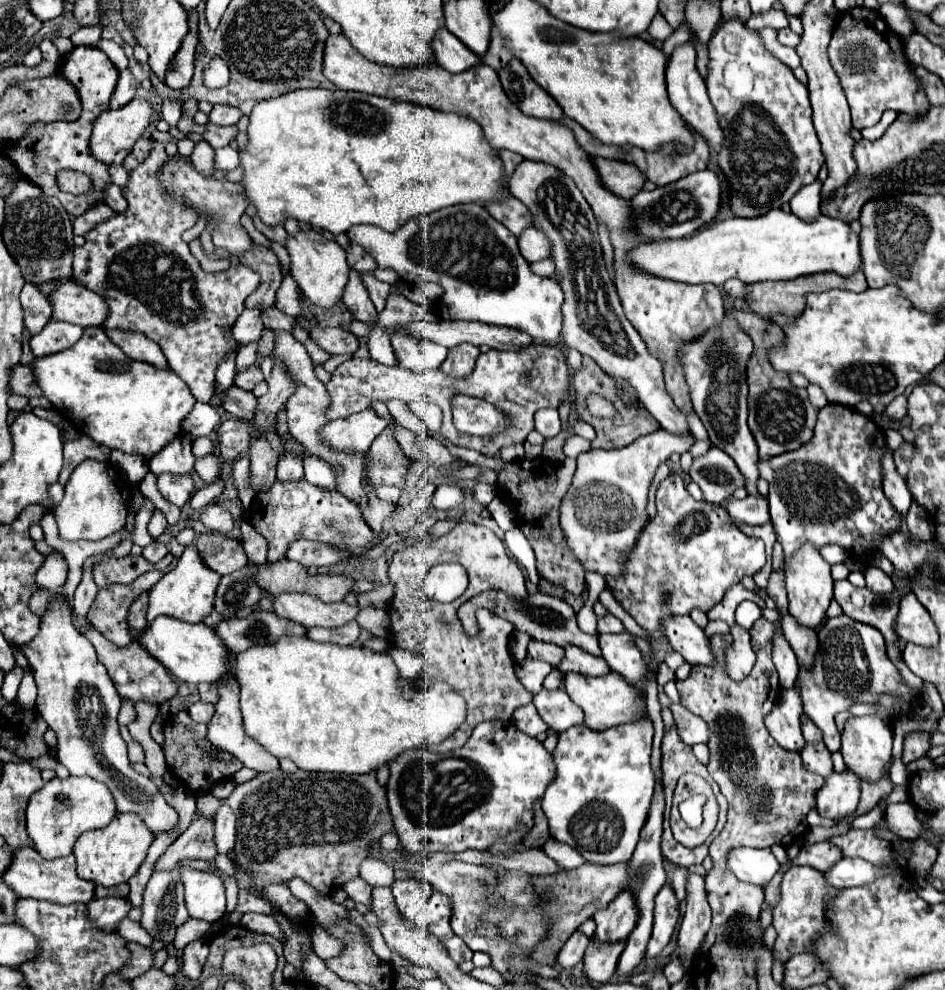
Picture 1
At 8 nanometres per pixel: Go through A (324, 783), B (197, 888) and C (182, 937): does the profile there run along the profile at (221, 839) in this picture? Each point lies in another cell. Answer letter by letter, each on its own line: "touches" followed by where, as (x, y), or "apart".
A: touches (235, 824)
B: apart
C: apart

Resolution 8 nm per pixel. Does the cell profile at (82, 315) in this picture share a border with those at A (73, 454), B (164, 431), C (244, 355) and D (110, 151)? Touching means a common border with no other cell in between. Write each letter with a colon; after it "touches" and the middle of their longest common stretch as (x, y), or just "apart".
A: apart
B: touches (93, 326)
C: apart
D: apart

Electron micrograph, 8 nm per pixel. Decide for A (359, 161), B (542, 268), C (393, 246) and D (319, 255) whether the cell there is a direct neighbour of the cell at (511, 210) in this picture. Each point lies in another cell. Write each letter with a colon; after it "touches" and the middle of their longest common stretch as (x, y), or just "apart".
A: touches (497, 201)
B: apart
C: touches (498, 221)
D: apart

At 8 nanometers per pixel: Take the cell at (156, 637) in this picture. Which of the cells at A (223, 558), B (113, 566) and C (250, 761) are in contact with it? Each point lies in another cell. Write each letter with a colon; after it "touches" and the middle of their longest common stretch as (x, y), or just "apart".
A: apart
B: apart
C: touches (224, 684)

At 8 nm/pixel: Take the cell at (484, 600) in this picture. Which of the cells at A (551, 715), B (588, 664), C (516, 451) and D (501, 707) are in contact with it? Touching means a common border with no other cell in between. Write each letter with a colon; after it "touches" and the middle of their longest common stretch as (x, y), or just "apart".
A: apart
B: touches (583, 650)
C: apart
D: touches (479, 594)

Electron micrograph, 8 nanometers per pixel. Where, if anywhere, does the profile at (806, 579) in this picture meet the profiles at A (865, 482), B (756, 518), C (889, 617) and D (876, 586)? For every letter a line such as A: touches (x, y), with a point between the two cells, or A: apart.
A: touches (800, 546)
B: apart
C: touches (833, 589)
D: apart

